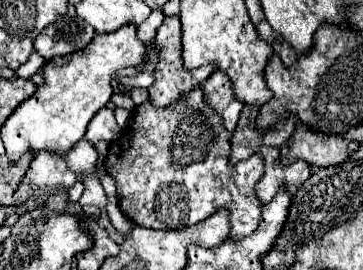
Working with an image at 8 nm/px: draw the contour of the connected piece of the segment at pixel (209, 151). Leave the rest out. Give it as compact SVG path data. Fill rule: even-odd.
M196 86L194 90L188 90L186 94L182 94L182 98L178 98L178 102L172 102L170 106L164 106L164 108L158 108L158 106L136 106L134 112L132 112L132 124L128 126L128 134L124 130L124 134L110 144L108 148L108 158L106 158L106 172L116 180L116 196L118 196L118 204L120 204L120 210L136 224L136 226L146 226L146 228L154 228L154 230L178 230L182 226L192 226L192 224L198 224L200 220L208 218L210 214L214 214L220 206L226 206L230 210L230 222L232 222L232 230L230 230L230 238L234 240L240 240L244 236L248 236L260 222L260 210L262 210L262 204L254 192L254 186L256 182L262 178L264 170L262 170L264 162L262 162L262 156L260 154L254 154L250 156L248 160L242 160L238 162L238 166L230 166L230 134L228 130L224 130L222 126L222 118L218 118L218 114L214 114L214 110L210 110L210 106L206 104L204 100L204 90L202 86Z

